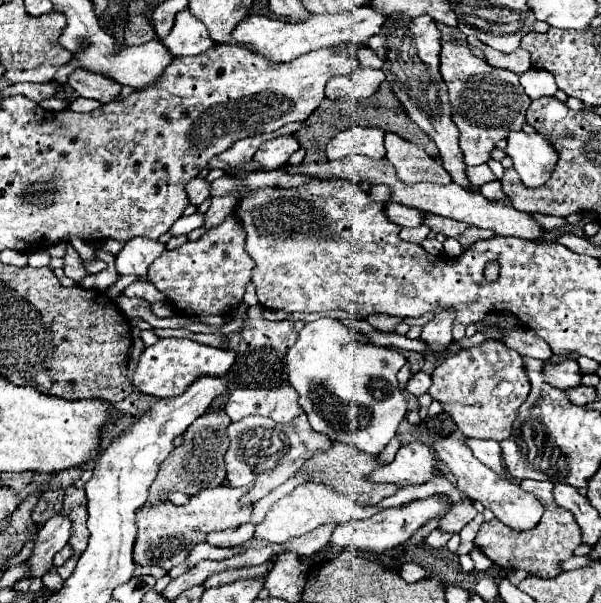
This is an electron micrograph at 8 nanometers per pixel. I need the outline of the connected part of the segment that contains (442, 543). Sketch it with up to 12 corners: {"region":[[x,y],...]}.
{"region":[[434,529],[428,535],[426,545],[440,549],[446,547],[450,533]]}

